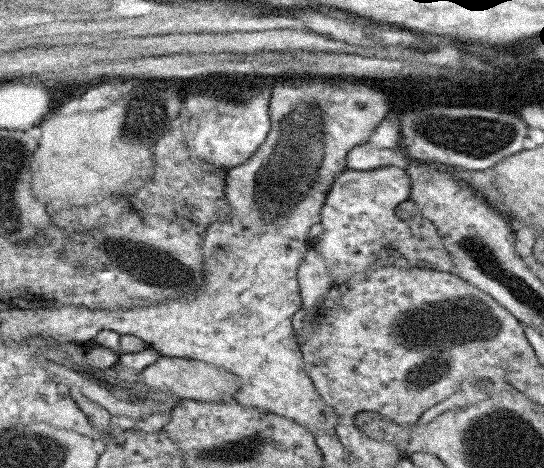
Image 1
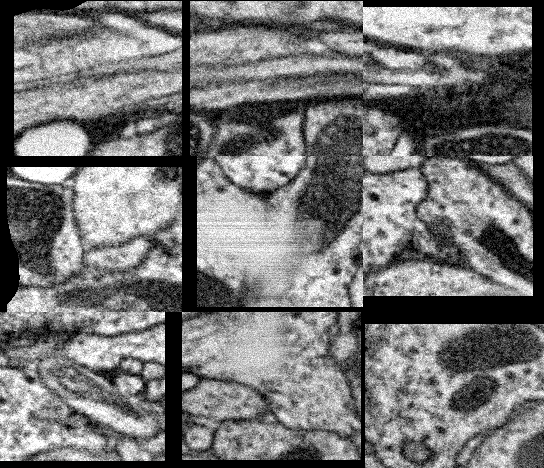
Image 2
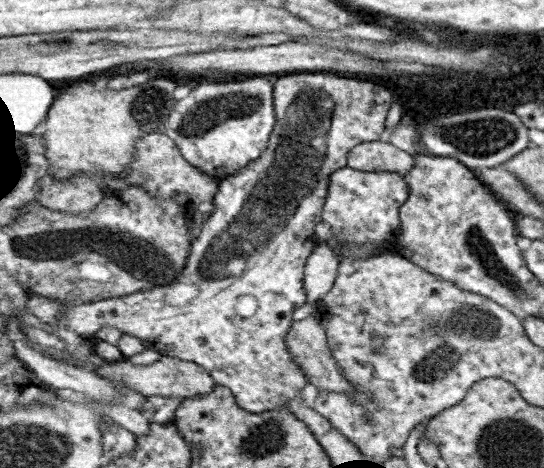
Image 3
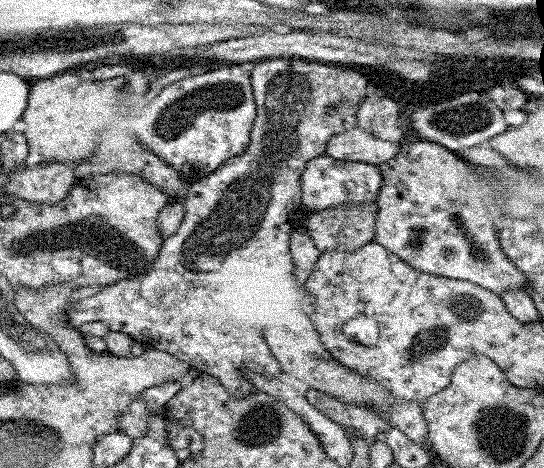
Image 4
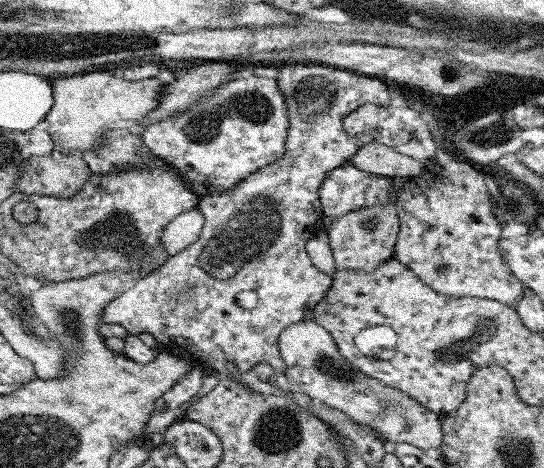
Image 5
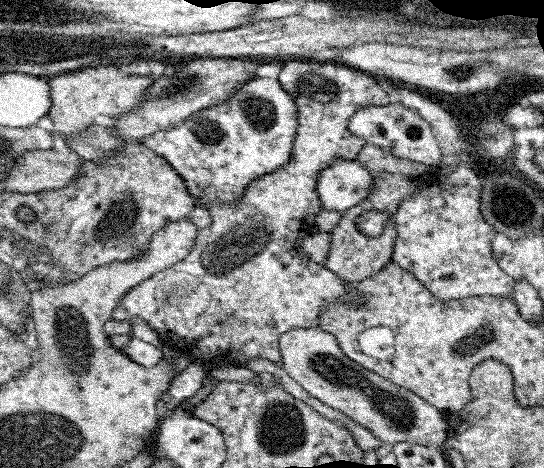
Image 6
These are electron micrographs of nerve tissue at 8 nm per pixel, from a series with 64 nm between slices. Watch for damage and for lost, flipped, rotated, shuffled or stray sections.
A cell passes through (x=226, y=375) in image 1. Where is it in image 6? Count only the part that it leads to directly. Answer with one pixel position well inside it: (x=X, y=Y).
(x=84, y=408)

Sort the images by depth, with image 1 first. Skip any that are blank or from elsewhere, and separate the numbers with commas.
1, 2, 3, 4, 5, 6

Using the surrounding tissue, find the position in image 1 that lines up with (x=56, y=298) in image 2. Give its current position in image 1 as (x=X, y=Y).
(x=15, y=246)

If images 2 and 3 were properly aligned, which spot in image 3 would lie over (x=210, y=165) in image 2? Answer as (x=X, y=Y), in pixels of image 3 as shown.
(x=169, y=139)

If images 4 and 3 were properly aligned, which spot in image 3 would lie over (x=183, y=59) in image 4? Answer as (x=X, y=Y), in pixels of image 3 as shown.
(x=209, y=66)

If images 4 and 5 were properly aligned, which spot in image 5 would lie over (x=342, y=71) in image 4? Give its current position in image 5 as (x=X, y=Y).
(x=367, y=83)

